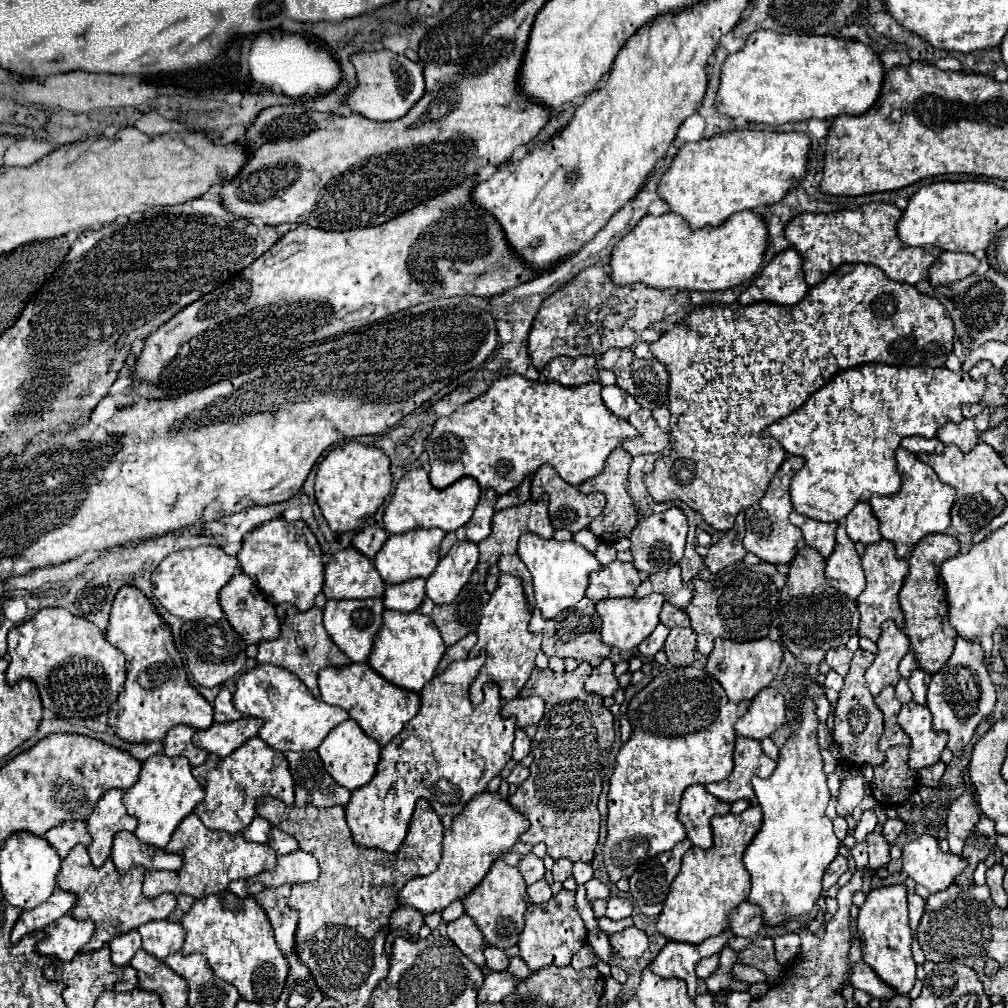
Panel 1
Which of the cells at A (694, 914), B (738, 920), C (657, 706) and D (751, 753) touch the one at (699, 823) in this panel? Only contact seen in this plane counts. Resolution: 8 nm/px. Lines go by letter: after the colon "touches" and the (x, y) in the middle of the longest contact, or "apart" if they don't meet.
A: touches (712, 831)
B: apart
C: touches (678, 808)
D: touches (715, 795)

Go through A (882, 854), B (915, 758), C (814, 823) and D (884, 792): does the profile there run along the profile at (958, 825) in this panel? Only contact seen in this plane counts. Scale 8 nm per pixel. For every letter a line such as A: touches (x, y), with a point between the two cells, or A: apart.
A: apart
B: apart
C: apart
D: apart

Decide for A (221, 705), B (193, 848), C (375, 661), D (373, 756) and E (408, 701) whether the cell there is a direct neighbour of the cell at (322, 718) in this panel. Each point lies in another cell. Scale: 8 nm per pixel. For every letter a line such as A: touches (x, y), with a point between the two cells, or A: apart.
A: touches (235, 707)
B: apart
C: apart
D: touches (330, 731)
E: touches (335, 705)

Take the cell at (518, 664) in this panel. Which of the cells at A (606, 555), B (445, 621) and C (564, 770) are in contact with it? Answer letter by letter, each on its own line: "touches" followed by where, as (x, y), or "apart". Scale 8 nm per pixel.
A: apart
B: touches (481, 612)
C: touches (528, 679)

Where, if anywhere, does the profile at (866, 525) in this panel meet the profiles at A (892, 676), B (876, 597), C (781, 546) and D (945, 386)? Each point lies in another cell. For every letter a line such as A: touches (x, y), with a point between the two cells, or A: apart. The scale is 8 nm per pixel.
A: apart
B: touches (874, 543)
C: apart
D: touches (853, 507)

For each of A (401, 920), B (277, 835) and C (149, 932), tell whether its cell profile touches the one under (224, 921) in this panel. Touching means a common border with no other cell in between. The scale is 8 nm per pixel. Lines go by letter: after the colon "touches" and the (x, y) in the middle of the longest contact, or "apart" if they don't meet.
A: apart
B: apart
C: touches (183, 936)

